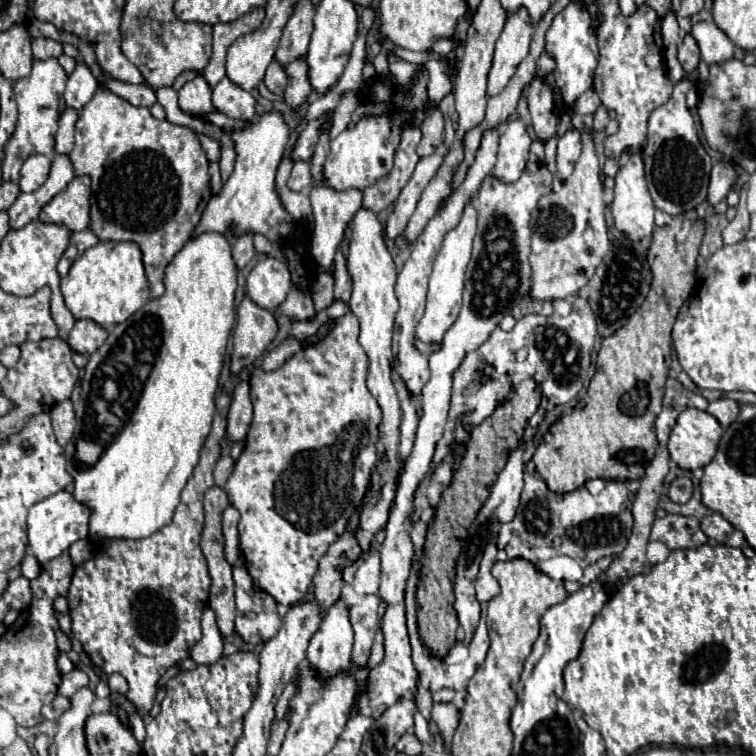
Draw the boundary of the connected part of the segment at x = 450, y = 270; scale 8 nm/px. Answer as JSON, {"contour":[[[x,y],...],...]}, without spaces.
{"contour":[[[469,203],[463,211],[459,225],[445,235],[443,247],[441,247],[437,259],[435,259],[435,265],[433,265],[433,273],[431,273],[431,279],[429,279],[425,315],[421,317],[417,329],[415,329],[417,337],[425,343],[439,343],[443,339],[443,333],[455,323],[455,319],[459,315],[459,301],[461,301],[461,293],[463,293],[465,269],[469,265],[469,259],[471,259],[471,245],[473,245],[475,231],[477,231],[477,211]]]}

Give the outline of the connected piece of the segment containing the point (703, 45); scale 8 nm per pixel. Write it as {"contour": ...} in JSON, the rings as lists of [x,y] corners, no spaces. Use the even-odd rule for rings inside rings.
{"contour":[[[699,21],[693,25],[691,35],[697,39],[699,49],[701,49],[701,59],[707,65],[733,59],[735,45],[729,41],[729,37],[715,23]]]}

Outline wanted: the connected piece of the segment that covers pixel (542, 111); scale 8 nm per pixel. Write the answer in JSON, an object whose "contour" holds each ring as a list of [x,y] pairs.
{"contour":[[[535,77],[529,85],[527,101],[529,101],[529,113],[531,113],[531,123],[535,133],[543,141],[549,139],[555,133],[555,125],[557,125],[551,87],[541,77]]]}

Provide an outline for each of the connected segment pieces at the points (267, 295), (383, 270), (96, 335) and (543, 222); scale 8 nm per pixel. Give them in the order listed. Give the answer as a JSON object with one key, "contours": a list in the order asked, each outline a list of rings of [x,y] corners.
{"contours":[[[[263,257],[251,269],[247,277],[247,295],[259,307],[275,311],[287,297],[291,283],[291,273],[287,263],[275,257]]],[[[359,209],[357,215],[353,217],[353,235],[349,243],[347,269],[353,277],[353,295],[351,295],[349,307],[361,323],[359,343],[369,357],[367,389],[377,399],[383,411],[383,421],[379,423],[379,461],[375,463],[371,471],[371,481],[369,481],[371,499],[361,507],[359,525],[355,527],[355,539],[361,547],[361,553],[367,553],[373,547],[373,537],[387,523],[389,509],[397,493],[397,479],[399,479],[399,473],[407,457],[411,455],[413,441],[415,441],[415,429],[419,423],[417,405],[415,405],[417,399],[411,397],[411,393],[407,393],[407,385],[403,385],[403,379],[395,373],[395,367],[393,367],[391,335],[393,335],[395,315],[399,311],[399,303],[395,297],[397,271],[395,271],[395,263],[383,241],[383,225],[379,223],[377,215],[369,209]]],[[[79,319],[71,329],[69,345],[73,351],[81,355],[91,355],[105,343],[105,339],[107,339],[107,329],[103,329],[91,319]]],[[[583,133],[583,153],[575,163],[575,171],[567,181],[563,181],[561,191],[553,191],[539,199],[537,207],[531,211],[531,269],[533,269],[533,287],[531,297],[537,301],[555,301],[565,299],[569,295],[575,295],[595,273],[605,253],[611,249],[609,235],[607,235],[607,223],[605,223],[605,201],[603,201],[603,183],[601,183],[601,171],[593,147],[591,133]]]]}

